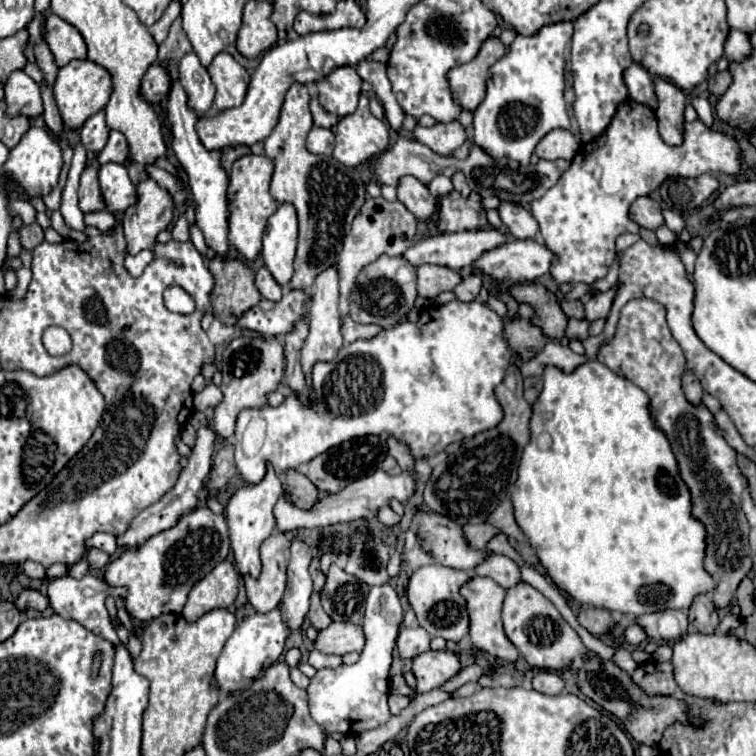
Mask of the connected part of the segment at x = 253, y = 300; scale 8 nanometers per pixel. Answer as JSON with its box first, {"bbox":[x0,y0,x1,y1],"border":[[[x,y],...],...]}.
{"bbox":[209,255,261,325],"border":[[[215,255],[209,271],[215,277],[215,287],[211,291],[213,313],[225,325],[235,325],[239,315],[261,301],[253,281],[255,273],[243,259]]]}

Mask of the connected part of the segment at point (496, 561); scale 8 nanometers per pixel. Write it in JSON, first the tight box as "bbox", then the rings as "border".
{"bbox":[473,551,521,589],"border":[[[487,551],[487,559],[483,563],[479,563],[473,571],[481,577],[491,577],[495,583],[499,583],[505,589],[521,581],[519,567],[513,559],[509,559],[505,555],[489,553],[489,551]]]}

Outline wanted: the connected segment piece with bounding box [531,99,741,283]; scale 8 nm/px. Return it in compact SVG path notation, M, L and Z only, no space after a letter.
M627 99L627 101L623 101L623 103L619 105L619 109L617 109L617 113L613 115L613 119L611 119L611 123L607 125L607 129L605 129L599 137L595 137L593 141L583 143L583 145L579 147L577 155L575 155L573 161L571 161L571 167L563 173L563 177L557 181L557 185L551 187L541 199L531 201L531 213L533 213L533 217L535 217L537 223L539 223L541 239L543 239L545 245L557 255L557 261L555 261L553 267L551 267L551 275L555 277L557 283L581 283L581 281L583 281L583 283L593 283L595 279L603 279L603 277L607 275L607 271L609 271L609 265L611 265L613 259L615 259L615 239L617 239L619 235L623 235L623 233L637 233L637 231L639 231L639 225L631 223L631 219L629 219L629 205L631 205L639 195L651 195L655 189L659 189L659 185L661 185L665 179L669 179L669 177L699 177L699 175L703 175L703 173L739 175L739 171L741 171L741 149L739 149L737 139L735 139L731 133L713 131L713 129L707 127L701 119L695 119L695 121L691 121L691 123L685 121L683 129L685 129L685 131L683 131L683 143L677 145L677 147L667 145L667 143L661 139L659 131L657 131L657 121L655 121L653 109L649 109L647 105L637 103L637 101L633 101L633 99Z

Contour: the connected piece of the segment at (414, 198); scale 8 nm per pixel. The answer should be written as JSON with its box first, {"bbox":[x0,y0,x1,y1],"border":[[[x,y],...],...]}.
{"bbox":[397,175,437,221],"border":[[[407,175],[399,179],[397,185],[397,199],[417,217],[429,221],[431,215],[437,211],[437,199],[431,195],[427,185],[417,181],[415,177]]]}

